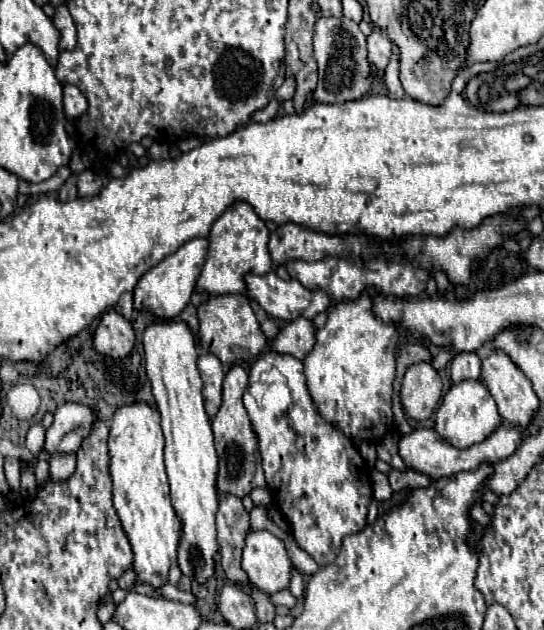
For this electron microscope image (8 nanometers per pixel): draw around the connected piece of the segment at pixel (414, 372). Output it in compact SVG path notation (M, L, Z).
M411 364L405 372L399 400L407 418L427 420L441 398L441 378L431 364Z

